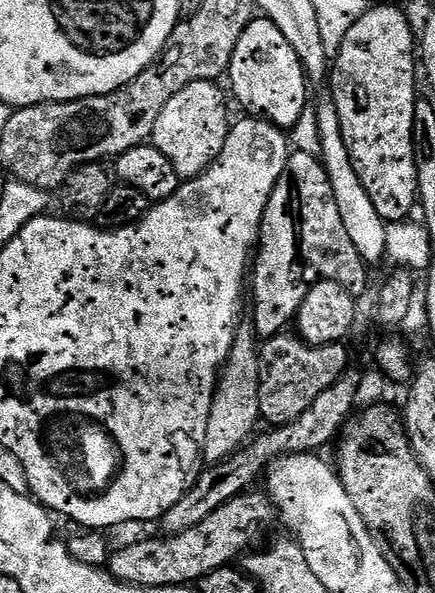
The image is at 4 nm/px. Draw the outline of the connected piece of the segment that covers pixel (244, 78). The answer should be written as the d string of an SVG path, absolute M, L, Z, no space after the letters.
M257 17L248 25L246 32L242 32L234 48L227 77L232 78L231 97L240 101L244 112L251 117L271 122L285 132L291 131L298 124L303 110L310 106L310 83L298 60L298 52L290 48L286 36L282 36L282 32L267 17Z

